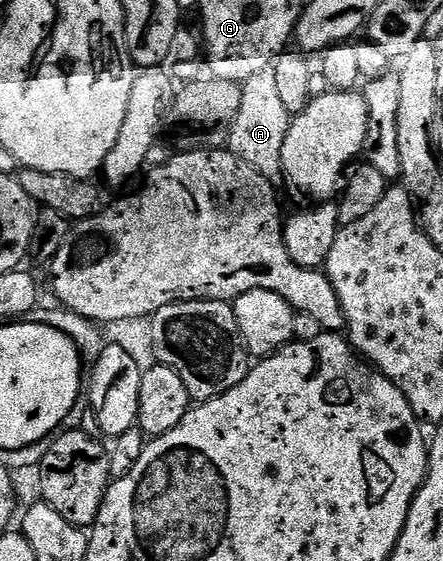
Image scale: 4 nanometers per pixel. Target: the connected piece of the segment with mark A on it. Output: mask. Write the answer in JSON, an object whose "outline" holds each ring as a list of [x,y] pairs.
{"outline":[[[272,65],[253,74],[251,78],[244,81],[242,87],[242,102],[229,134],[228,149],[241,160],[255,166],[264,177],[273,181],[274,185],[279,186],[285,180],[282,170],[282,148],[283,142],[286,141],[291,117],[279,98],[275,70]]]}

